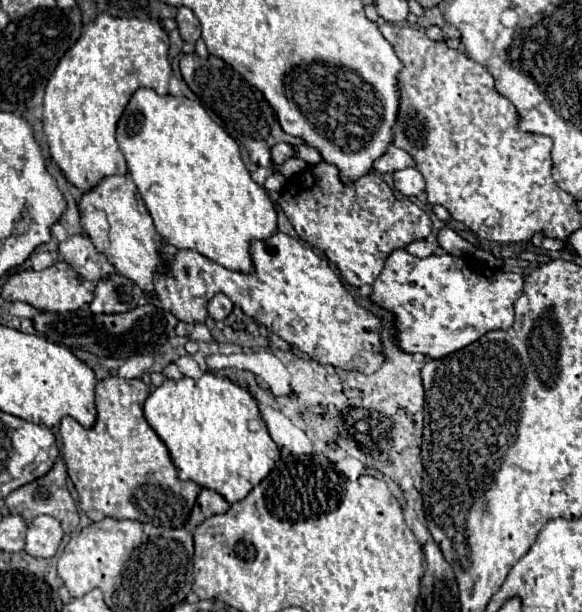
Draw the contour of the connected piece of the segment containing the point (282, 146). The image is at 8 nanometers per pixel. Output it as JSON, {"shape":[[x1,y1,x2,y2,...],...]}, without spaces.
{"shape":[[277,143,277,145,271,149,271,155,273,155,273,161,279,165,279,163,287,161,289,157,295,157,295,149,293,149,293,145,289,145,289,143]]}

